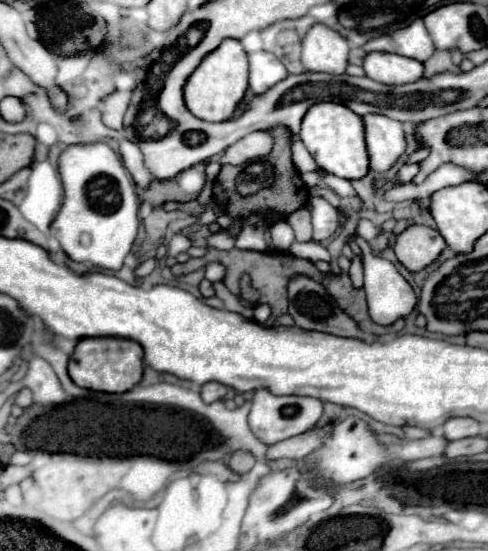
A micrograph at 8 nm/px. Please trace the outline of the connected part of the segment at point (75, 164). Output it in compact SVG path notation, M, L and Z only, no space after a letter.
M101 142L73 144L59 156L59 174L65 200L51 224L51 236L59 240L71 260L103 270L119 270L139 230L139 196L119 154Z

